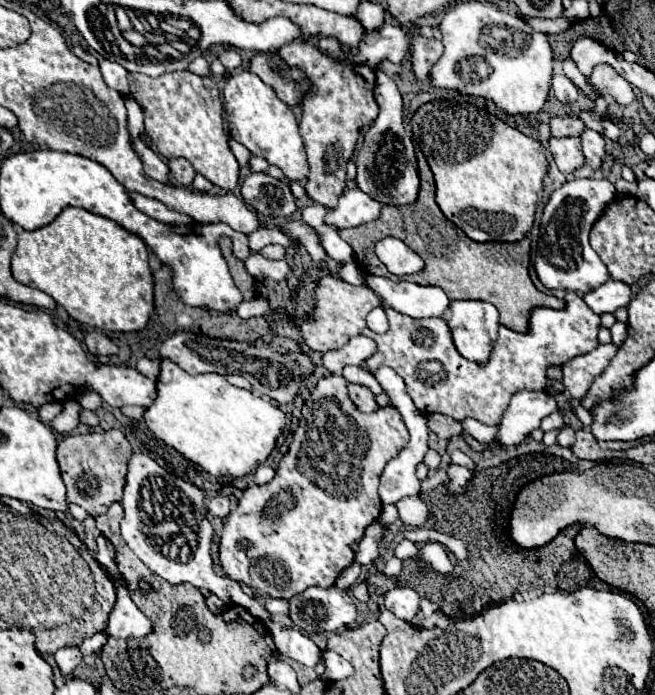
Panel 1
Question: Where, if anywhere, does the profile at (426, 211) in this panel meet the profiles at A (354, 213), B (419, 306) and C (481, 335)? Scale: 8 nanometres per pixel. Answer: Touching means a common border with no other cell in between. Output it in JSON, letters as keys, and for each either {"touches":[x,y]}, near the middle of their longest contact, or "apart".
{"A":{"touches":[364,222]},"B":{"touches":[435,286]},"C":{"touches":[482,300]}}

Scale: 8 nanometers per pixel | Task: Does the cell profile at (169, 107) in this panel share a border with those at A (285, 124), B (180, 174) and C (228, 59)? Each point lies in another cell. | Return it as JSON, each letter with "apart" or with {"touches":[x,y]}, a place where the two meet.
{"A":{"touches":[223,112]},"B":{"touches":[187,160]},"C":"apart"}

